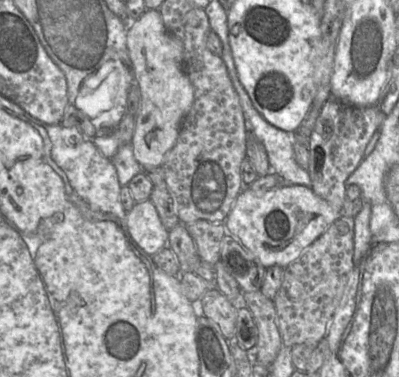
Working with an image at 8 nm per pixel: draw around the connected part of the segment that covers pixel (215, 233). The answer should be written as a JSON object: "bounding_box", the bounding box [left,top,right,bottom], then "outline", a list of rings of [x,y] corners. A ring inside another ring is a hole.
{"bounding_box":[185,220,227,266],"outline":[[[196,220],[185,224],[194,240],[198,255],[202,261],[214,266],[221,260],[221,242],[227,233],[223,223],[211,223],[206,220]]]}

